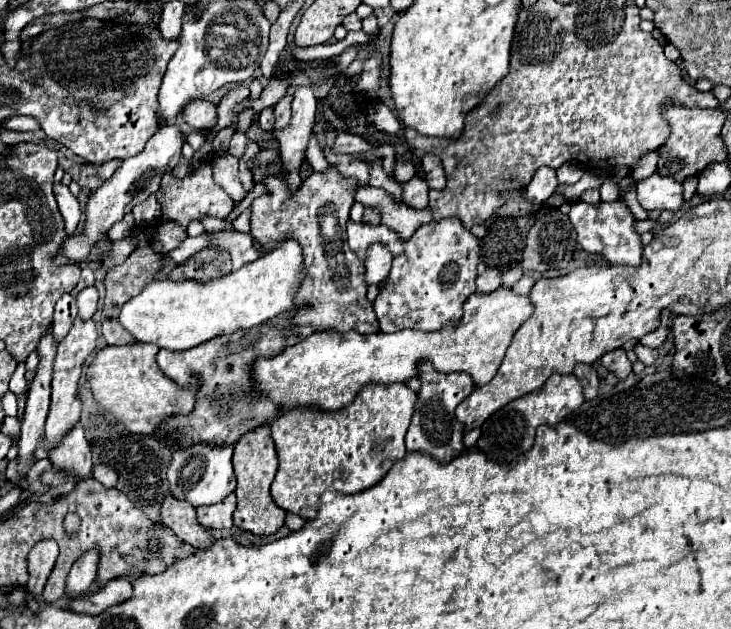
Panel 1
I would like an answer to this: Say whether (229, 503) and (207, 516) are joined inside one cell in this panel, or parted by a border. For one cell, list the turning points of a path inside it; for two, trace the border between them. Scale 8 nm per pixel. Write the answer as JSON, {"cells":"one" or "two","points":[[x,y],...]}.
{"cells":"one","points":[[208,519]]}

